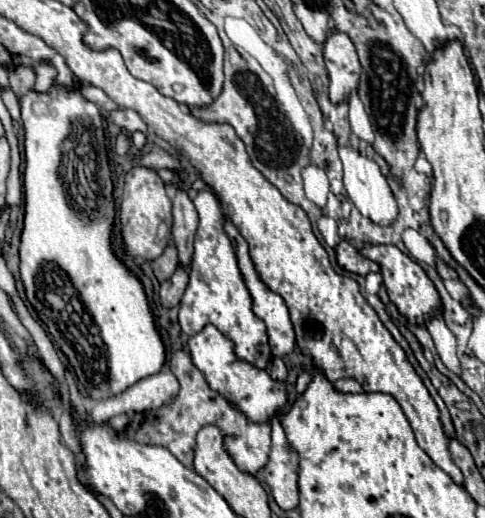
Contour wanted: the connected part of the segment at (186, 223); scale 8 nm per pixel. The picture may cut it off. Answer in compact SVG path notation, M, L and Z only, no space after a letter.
M178 191L176 197L172 199L172 241L176 245L178 251L178 259L180 265L184 269L190 267L194 249L192 249L192 241L194 241L194 233L196 233L196 209L192 209L192 201L188 199L186 191Z

